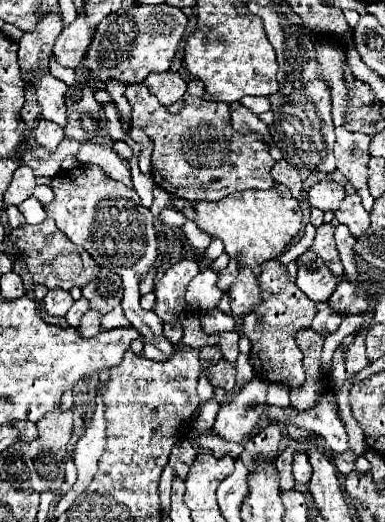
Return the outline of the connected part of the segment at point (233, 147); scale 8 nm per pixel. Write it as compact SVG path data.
M200 80L188 82L188 90L184 94L184 108L178 114L170 114L158 100L146 90L144 84L126 86L126 98L132 106L132 126L142 130L152 142L152 178L164 188L168 194L176 194L186 200L222 200L226 194L244 192L244 190L268 190L276 182L270 174L276 160L270 156L268 146L260 142L256 134L240 134L230 124L230 106L224 102L206 102L202 100L204 84Z

